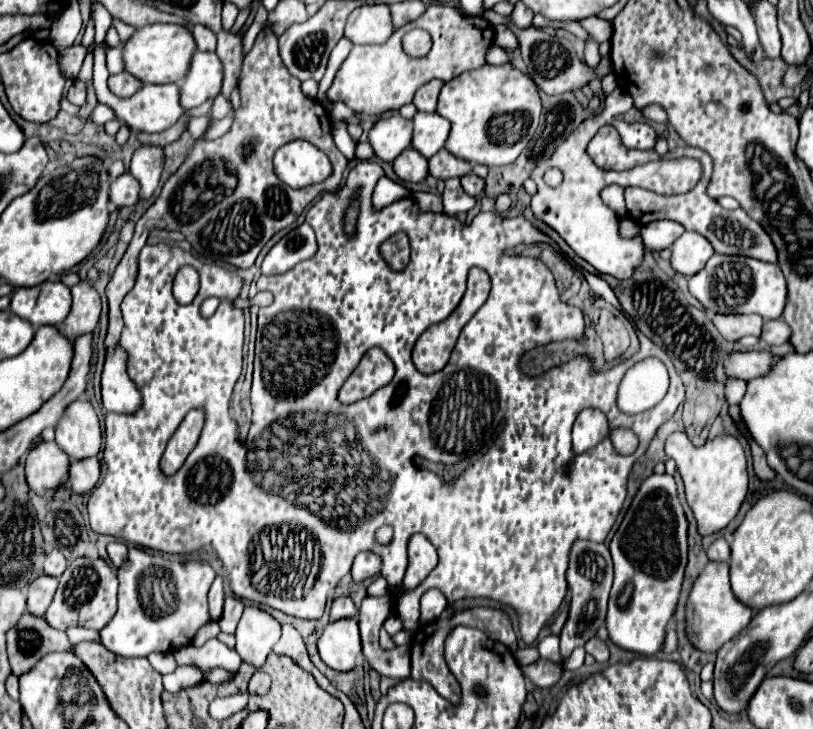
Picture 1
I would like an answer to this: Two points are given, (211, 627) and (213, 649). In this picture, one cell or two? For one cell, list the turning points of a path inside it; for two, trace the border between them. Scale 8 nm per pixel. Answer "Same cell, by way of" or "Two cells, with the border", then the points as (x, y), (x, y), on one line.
Two cells, with the border (192, 645), (197, 646), (197, 648), (199, 648), (202, 647), (206, 642), (208, 642), (208, 640), (218, 637)

